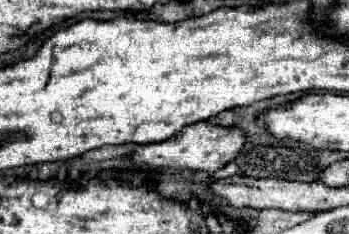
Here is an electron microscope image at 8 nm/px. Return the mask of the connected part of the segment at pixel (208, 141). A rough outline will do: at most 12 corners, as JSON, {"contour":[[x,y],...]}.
{"contour":[[209,122],[137,146],[151,168],[217,172],[245,144],[241,128]]}

